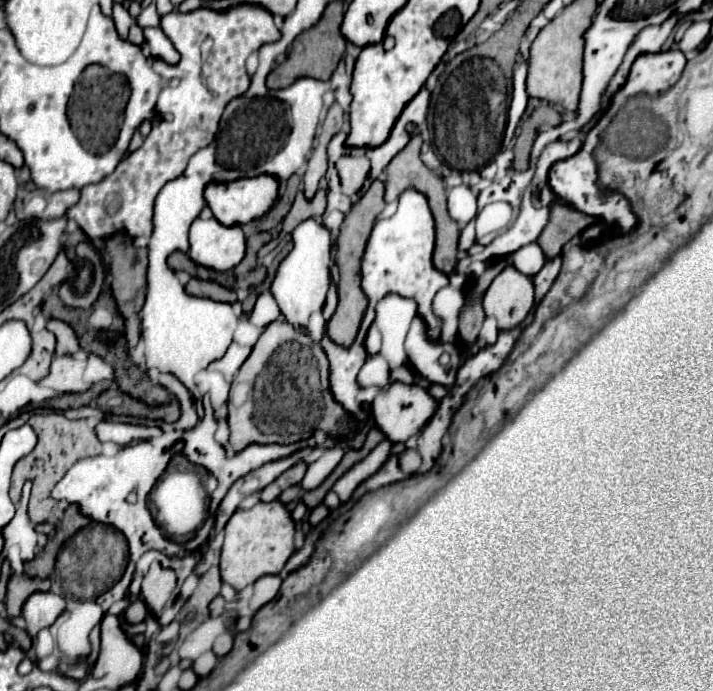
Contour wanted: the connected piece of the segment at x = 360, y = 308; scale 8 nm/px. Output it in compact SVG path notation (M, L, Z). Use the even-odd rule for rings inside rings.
M375 180L371 184L371 188L367 190L367 194L357 202L357 206L351 208L351 212L345 216L343 226L341 226L341 234L337 238L337 266L341 272L341 286L339 286L339 306L337 312L333 314L333 318L327 324L327 336L339 344L349 348L355 342L355 336L359 332L359 324L363 320L363 312L367 310L367 296L361 290L361 258L367 246L367 240L371 236L371 228L375 226L377 216L383 212L385 208L385 200L383 200L383 182Z

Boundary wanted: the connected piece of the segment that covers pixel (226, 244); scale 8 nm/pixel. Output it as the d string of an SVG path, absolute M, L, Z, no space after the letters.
M197 218L189 232L191 258L195 264L227 272L245 258L245 234L241 226L223 226L219 220Z

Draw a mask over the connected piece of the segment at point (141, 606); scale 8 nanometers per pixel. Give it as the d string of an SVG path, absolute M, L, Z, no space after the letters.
M135 600L135 602L131 602L129 604L129 608L127 608L127 612L125 612L125 620L129 622L129 624L141 624L145 618L147 618L147 606L145 606L145 602L141 602L141 600Z

